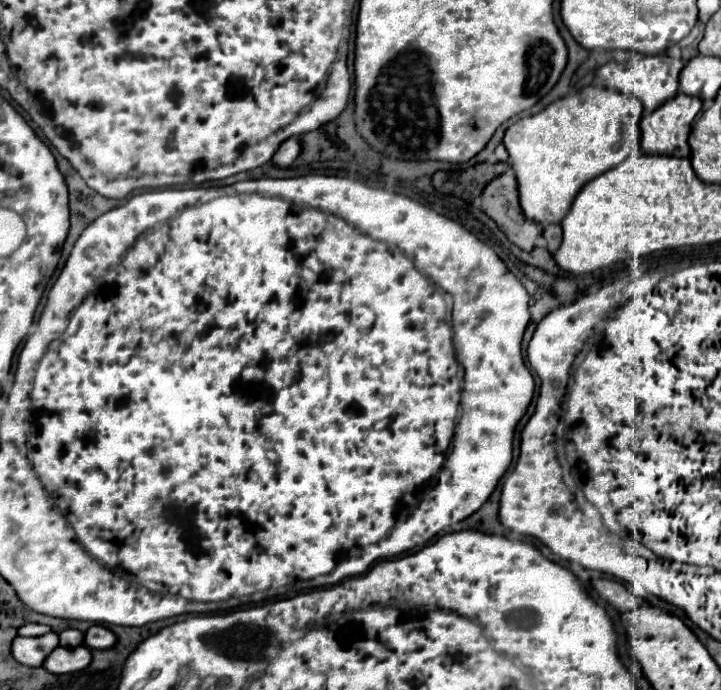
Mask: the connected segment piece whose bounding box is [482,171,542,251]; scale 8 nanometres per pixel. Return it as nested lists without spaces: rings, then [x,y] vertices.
[[[512,171],[502,173],[500,177],[492,179],[486,189],[482,191],[482,211],[496,221],[496,225],[504,231],[504,235],[522,251],[532,251],[536,247],[536,239],[542,235],[542,225],[536,225],[534,221],[528,221],[520,209],[518,203],[518,189],[516,189],[516,179]]]

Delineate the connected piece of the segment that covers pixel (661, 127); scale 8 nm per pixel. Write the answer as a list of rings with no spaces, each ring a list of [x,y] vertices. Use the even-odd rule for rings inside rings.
[[[678,93],[664,105],[660,105],[654,113],[646,115],[640,123],[642,129],[642,151],[648,155],[670,155],[670,157],[688,157],[688,133],[692,127],[694,117],[698,115],[702,103],[696,101],[696,97],[688,97],[684,93]]]

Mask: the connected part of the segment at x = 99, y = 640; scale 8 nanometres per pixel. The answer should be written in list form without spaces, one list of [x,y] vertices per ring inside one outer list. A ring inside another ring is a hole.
[[[94,625],[86,631],[86,637],[84,637],[84,643],[92,649],[108,649],[108,645],[114,645],[116,643],[116,637],[110,629],[102,627],[102,625]]]

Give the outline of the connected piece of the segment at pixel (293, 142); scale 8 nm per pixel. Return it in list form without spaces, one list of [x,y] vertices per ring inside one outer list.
[[[288,139],[278,147],[278,151],[272,157],[272,163],[276,167],[290,167],[294,163],[294,159],[298,157],[298,153],[300,153],[300,141],[298,139]]]

